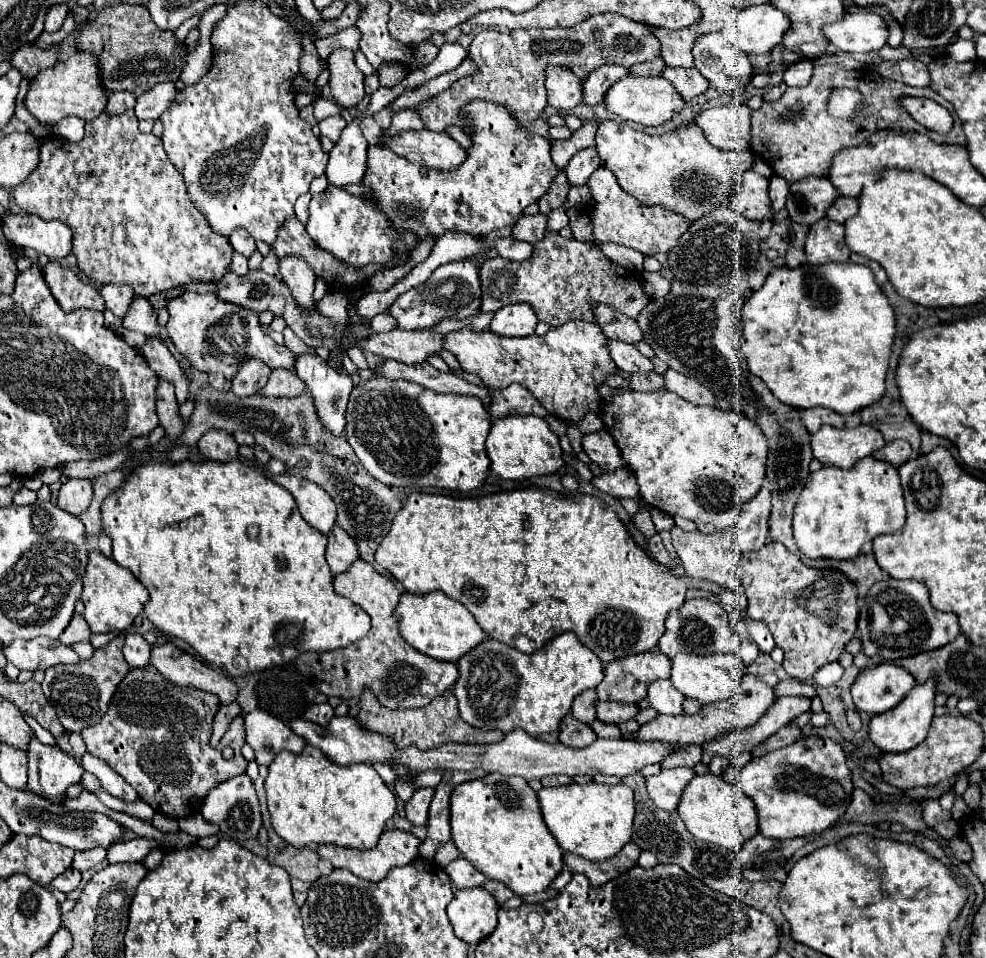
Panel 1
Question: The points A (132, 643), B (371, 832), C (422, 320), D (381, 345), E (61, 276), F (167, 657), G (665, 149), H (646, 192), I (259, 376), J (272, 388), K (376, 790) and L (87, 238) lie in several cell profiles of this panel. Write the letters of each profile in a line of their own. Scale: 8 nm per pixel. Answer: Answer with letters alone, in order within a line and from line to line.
A
B K
C
D
E
F
G H
I
J
L

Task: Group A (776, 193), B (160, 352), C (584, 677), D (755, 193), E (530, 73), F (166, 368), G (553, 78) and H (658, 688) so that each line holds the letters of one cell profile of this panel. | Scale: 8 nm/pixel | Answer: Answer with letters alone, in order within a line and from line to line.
A
B F
C
D
E
G
H

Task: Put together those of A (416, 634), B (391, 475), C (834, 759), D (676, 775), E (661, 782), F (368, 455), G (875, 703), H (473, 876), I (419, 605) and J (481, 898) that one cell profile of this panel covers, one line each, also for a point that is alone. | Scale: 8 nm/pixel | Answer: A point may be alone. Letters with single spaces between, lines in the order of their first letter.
A I
B F
C
D E
G
H
J

